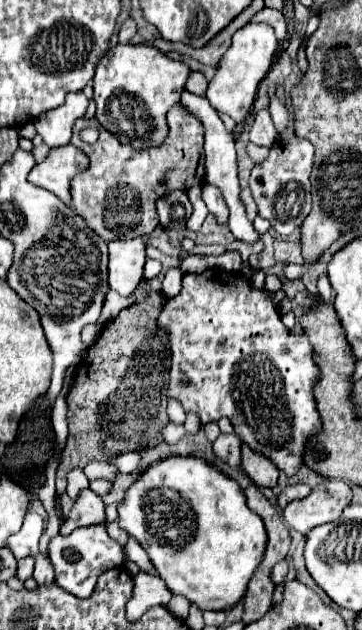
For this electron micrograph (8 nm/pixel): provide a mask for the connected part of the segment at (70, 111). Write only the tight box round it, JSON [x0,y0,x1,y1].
[32,95,88,149]

